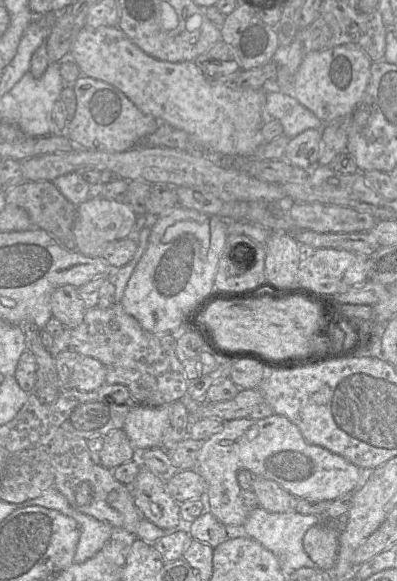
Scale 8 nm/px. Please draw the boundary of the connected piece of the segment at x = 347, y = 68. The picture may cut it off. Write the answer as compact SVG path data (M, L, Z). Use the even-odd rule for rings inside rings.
M356 44L309 52L304 55L294 75L292 95L324 124L352 115L368 85L371 63L366 53Z

